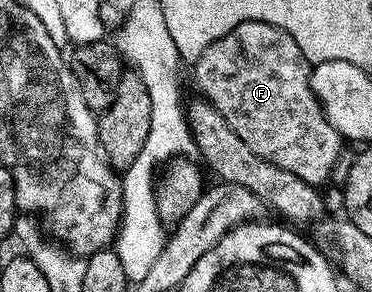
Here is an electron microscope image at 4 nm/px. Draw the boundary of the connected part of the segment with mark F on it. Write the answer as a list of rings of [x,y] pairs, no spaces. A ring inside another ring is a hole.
[[[260,20],[241,22],[236,28],[226,32],[225,38],[214,40],[209,46],[209,50],[205,50],[205,54],[201,54],[201,58],[194,61],[193,68],[195,68],[195,84],[203,91],[200,93],[218,110],[221,118],[225,118],[225,122],[229,122],[233,134],[237,134],[237,138],[241,138],[241,142],[245,142],[245,146],[249,146],[249,150],[253,150],[253,154],[281,166],[281,170],[289,170],[289,174],[297,174],[297,178],[316,186],[323,186],[323,183],[330,178],[331,171],[334,170],[335,163],[339,160],[339,154],[345,147],[345,141],[339,135],[338,130],[325,118],[323,108],[319,105],[318,98],[313,94],[311,89],[312,65],[307,63],[305,54],[301,54],[301,46],[297,46],[297,42],[293,42],[293,38],[289,34],[285,34],[285,30]]]

